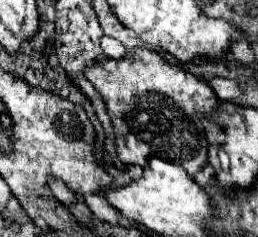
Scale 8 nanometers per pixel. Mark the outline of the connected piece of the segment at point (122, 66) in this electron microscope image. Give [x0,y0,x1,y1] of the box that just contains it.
[83,48,217,176]

